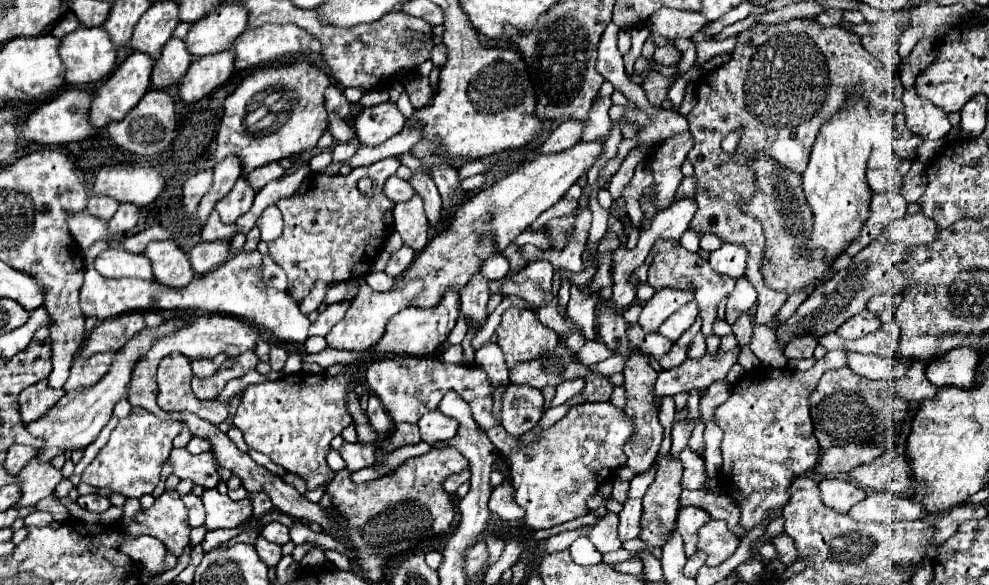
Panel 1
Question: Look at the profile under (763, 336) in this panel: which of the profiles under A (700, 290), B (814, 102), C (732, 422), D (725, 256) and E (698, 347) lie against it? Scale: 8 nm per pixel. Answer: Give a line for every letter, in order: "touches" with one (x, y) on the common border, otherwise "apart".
A: apart
B: touches (762, 323)
C: touches (774, 367)
D: apart
E: apart

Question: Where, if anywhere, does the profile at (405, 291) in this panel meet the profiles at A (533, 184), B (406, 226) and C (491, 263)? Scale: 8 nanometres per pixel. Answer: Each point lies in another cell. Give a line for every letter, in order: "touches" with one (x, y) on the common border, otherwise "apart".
A: touches (422, 288)
B: apart
C: apart

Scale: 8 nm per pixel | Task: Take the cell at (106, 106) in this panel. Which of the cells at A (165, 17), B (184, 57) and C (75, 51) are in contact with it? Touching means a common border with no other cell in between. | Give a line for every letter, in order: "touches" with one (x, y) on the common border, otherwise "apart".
A: touches (146, 53)
B: touches (151, 73)
C: touches (108, 76)

